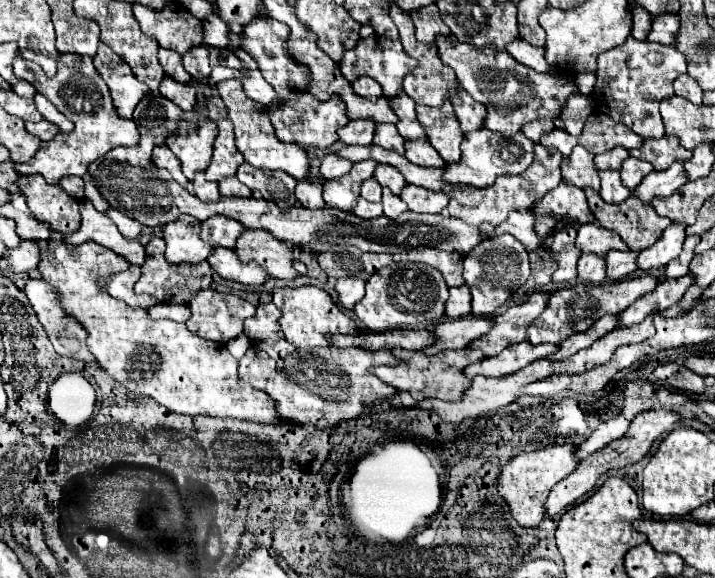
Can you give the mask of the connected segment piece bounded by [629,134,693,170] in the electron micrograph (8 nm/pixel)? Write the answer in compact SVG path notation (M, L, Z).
M665 134L659 140L643 140L643 146L637 150L631 150L629 154L639 160L651 162L655 170L667 170L675 160L685 162L687 158L691 158L693 152L685 150L679 144L679 138L675 138L673 134Z

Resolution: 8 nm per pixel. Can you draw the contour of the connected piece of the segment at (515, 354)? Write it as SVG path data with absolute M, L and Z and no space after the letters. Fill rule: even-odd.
M521 342L515 346L509 346L507 350L503 350L497 356L485 358L477 364L471 364L465 368L465 376L473 378L473 376L507 376L511 372L517 372L521 368L525 368L527 364L539 360L539 358L547 358L551 354L555 354L559 346L551 346L551 344L539 344L539 346L531 346L529 342Z

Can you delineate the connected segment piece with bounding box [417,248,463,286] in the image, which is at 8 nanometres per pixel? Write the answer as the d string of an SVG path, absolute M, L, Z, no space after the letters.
M431 248L431 250L425 250L429 256L423 256L419 258L417 256L417 262L425 262L429 266L435 266L443 278L447 280L449 286L461 286L463 284L463 256L457 254L457 252L443 252L443 250L437 250L437 248Z

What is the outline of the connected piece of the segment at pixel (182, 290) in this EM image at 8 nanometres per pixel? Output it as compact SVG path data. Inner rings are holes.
M153 238L151 242L145 244L147 260L141 266L141 278L135 284L137 294L151 294L155 296L161 304L187 304L199 290L197 282L203 282L203 288L209 288L211 284L211 266L207 262L199 262L195 266L191 264L169 264L165 260L165 242L163 238Z

